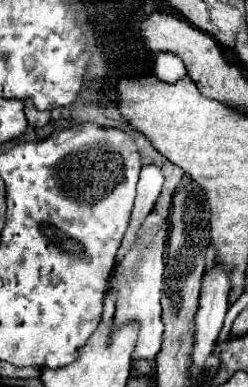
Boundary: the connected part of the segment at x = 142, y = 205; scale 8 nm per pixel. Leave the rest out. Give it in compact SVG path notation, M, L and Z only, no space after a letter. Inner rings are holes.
M155 164L143 166L141 176L139 176L139 184L137 184L137 200L135 200L135 206L133 206L131 222L129 222L129 228L125 232L123 244L121 244L119 252L117 252L119 262L131 250L131 246L135 242L135 236L137 236L137 230L143 224L143 220L147 218L147 214L153 210L155 200L157 200L157 196L161 192L161 186L163 186L163 172Z

